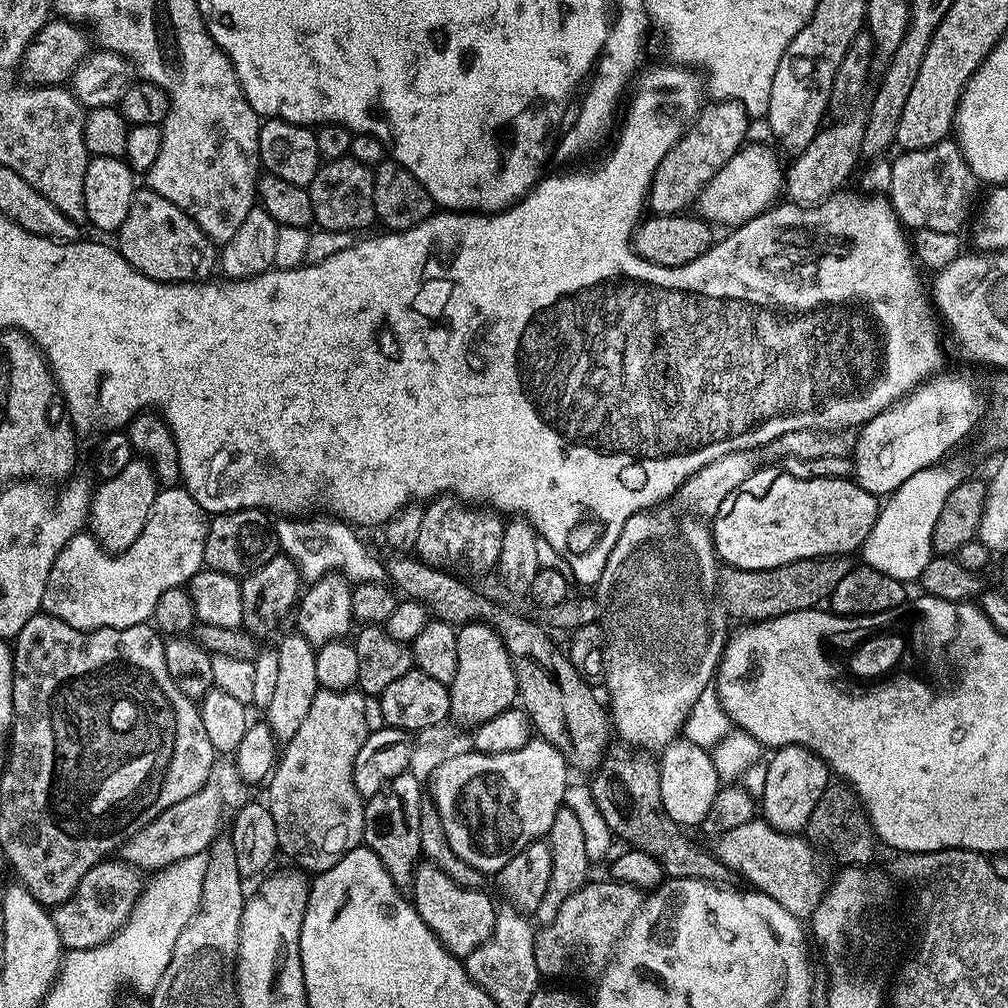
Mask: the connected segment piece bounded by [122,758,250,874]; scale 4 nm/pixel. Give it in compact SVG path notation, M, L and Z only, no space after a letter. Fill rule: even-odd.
M228 758L217 759L212 765L208 780L197 792L190 794L190 798L182 798L182 802L174 802L174 806L158 814L154 822L138 830L138 834L134 834L124 843L123 863L145 873L148 871L148 874L155 874L174 862L182 862L182 858L190 858L190 854L208 852L219 837L216 835L219 834L220 823L224 820L224 800L229 800L232 806L243 806L250 800L247 791L249 789L242 783L235 763Z

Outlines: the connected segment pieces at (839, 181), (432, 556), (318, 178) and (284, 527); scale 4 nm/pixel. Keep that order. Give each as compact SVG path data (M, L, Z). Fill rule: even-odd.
M854 118L844 120L834 126L827 125L818 131L809 146L797 155L791 162L791 168L785 173L785 193L789 199L797 200L802 206L820 204L838 192L853 172L861 159L861 146L864 130L864 120Z
M441 494L427 501L422 514L422 531L414 552L431 565L439 565L448 556L461 556L476 568L492 569L499 565L505 517L488 506L473 506L456 494Z
M351 155L321 163L320 169L308 185L312 218L317 229L326 232L353 234L359 228L368 228L376 220L374 210L373 169Z
M331 515L312 516L309 520L275 521L274 531L279 551L289 556L300 571L301 581L310 585L327 572L341 572L356 584L385 579L385 565L368 553L368 548L356 537L357 529L340 518Z

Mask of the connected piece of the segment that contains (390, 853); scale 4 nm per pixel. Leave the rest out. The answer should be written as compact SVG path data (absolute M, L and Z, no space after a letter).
M409 770L398 774L378 794L367 797L364 805L363 847L370 849L382 862L390 878L398 886L408 886L412 873L421 859L418 838L418 814L420 813L420 780Z

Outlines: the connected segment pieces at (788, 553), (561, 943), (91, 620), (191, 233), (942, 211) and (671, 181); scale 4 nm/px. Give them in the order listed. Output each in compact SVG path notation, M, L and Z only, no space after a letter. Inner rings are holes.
M762 466L753 476L746 478L734 494L718 506L710 520L712 544L716 555L729 568L766 570L789 564L795 560L814 560L822 556L843 556L863 549L866 538L874 526L881 505L876 504L873 493L862 490L848 478L819 476L804 480L801 476L781 474L768 484L767 467Z
M611 878L603 879L593 879L570 894L570 898L562 902L562 910L554 914L554 922L543 925L536 932L534 962L545 981L569 980L569 985L576 986L581 976L595 974L608 959L612 945L620 934L618 896L637 894L629 884L619 884Z
M161 487L154 498L154 506L150 506L150 514L146 518L146 526L142 526L142 534L138 534L138 538L134 538L134 546L124 552L108 552L88 530L79 532L74 538L70 538L70 542L66 542L66 546L62 546L58 558L54 558L54 566L50 566L50 578L46 578L41 609L80 632L96 632L100 628L125 628L151 621L159 596L165 590L187 585L192 575L205 567L204 543L207 533L206 514L200 509L198 502L194 502L187 488Z
M141 187L130 202L130 214L122 222L118 233L118 251L143 276L160 280L163 284L187 284L204 282L218 268L218 248L174 202L166 202L162 194L151 188Z
M952 138L936 143L932 147L907 149L892 163L892 182L888 191L889 203L896 213L900 222L910 230L920 228L936 230L942 233L959 233L961 227L969 221L973 213L976 201L979 180L973 174L968 162L965 160L964 152L961 151L959 143Z
M733 100L705 103L684 139L668 151L662 162L658 162L648 188L647 207L659 215L683 213L687 209L684 207L699 197L710 178L714 178L714 174L718 174L718 170L722 170L722 166L745 146L749 119L744 107Z

